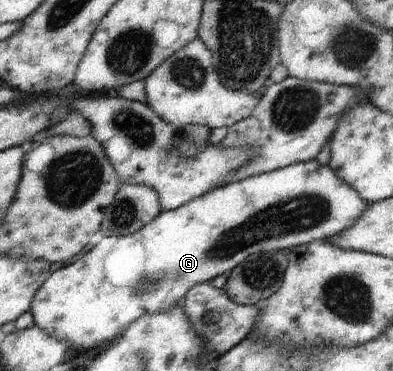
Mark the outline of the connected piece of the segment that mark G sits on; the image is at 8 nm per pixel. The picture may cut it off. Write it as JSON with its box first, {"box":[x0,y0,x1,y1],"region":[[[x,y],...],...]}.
{"box":[29,160,367,351],"region":[[[306,160],[305,162],[295,163],[288,167],[280,168],[271,172],[258,174],[257,176],[249,177],[239,182],[224,184],[213,190],[208,190],[204,195],[187,201],[184,205],[173,210],[162,210],[160,215],[156,216],[148,225],[135,231],[127,236],[106,236],[94,245],[88,253],[80,255],[74,263],[70,265],[58,265],[53,268],[48,279],[44,280],[42,287],[36,292],[32,303],[30,304],[29,312],[32,314],[34,323],[44,331],[47,331],[52,337],[65,343],[68,349],[71,347],[76,351],[90,351],[96,349],[104,343],[112,343],[119,339],[125,329],[139,317],[143,315],[159,314],[166,311],[169,307],[180,304],[187,291],[192,289],[196,284],[211,282],[218,275],[222,275],[225,271],[233,270],[239,263],[242,263],[248,256],[257,254],[258,252],[285,251],[296,246],[303,246],[310,242],[327,240],[340,231],[346,230],[347,227],[353,226],[355,221],[363,214],[366,209],[367,201],[363,200],[358,192],[344,183],[327,165],[321,165],[317,160]]]}

